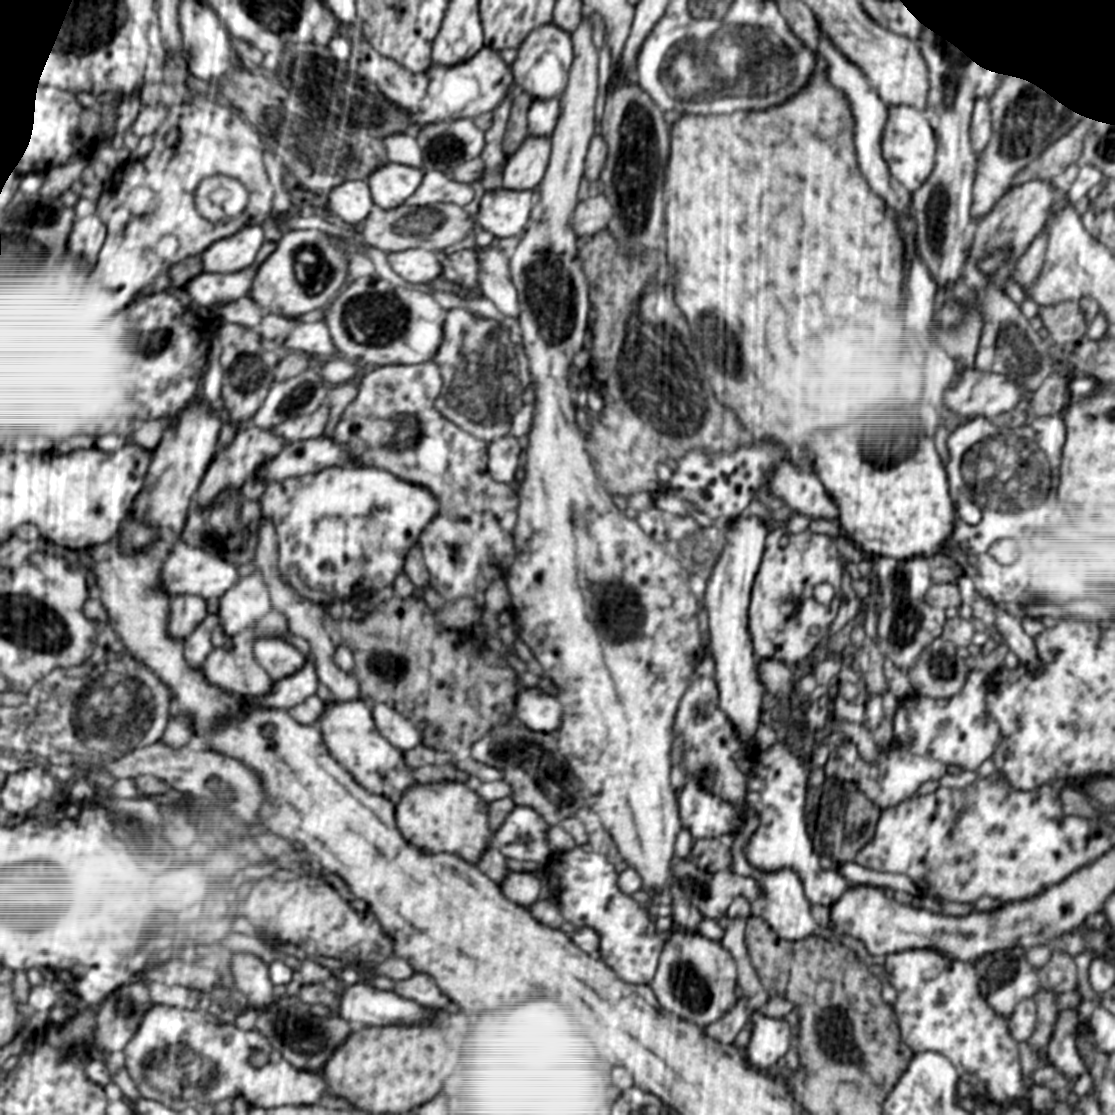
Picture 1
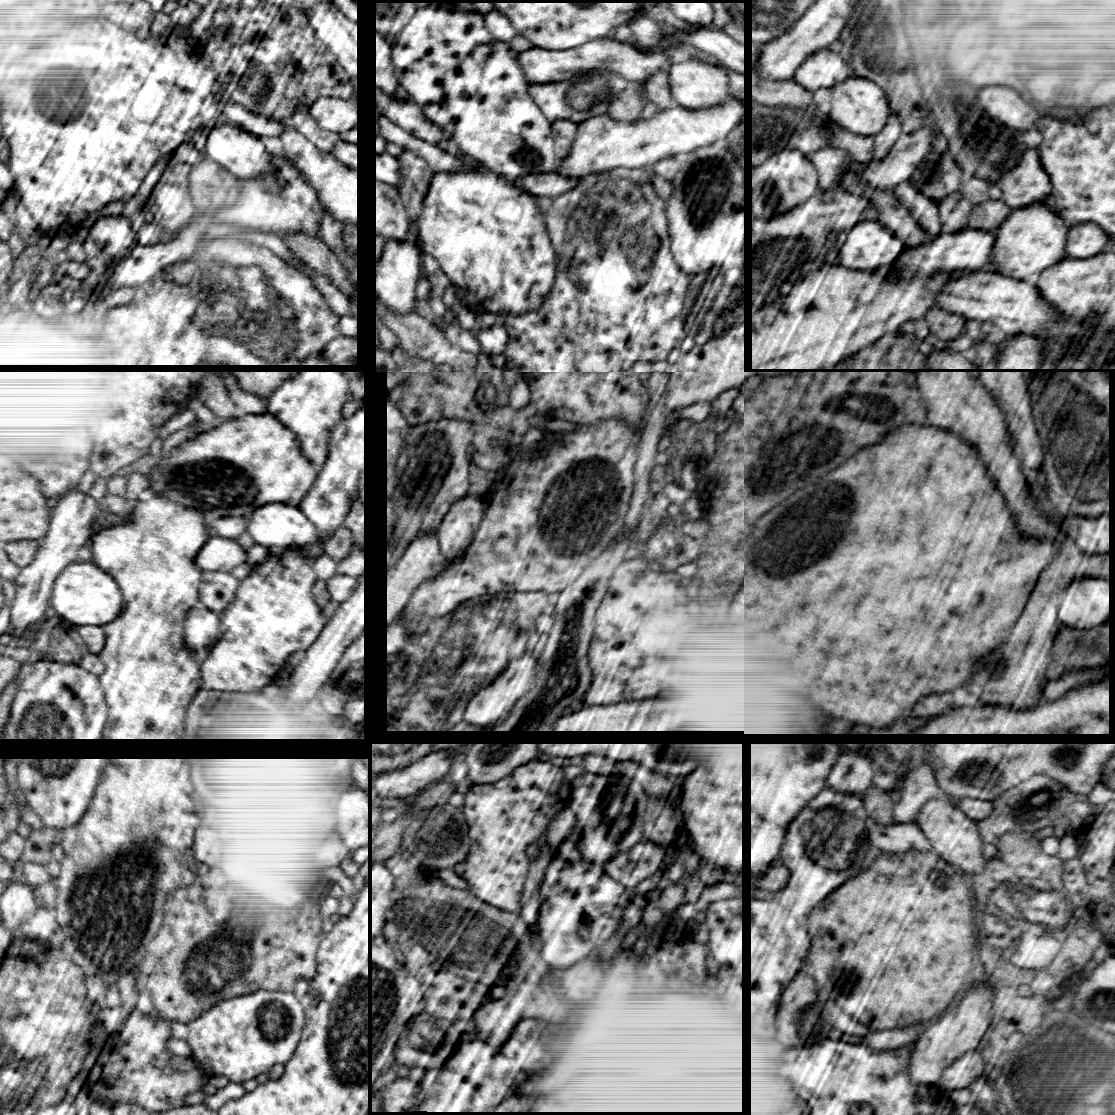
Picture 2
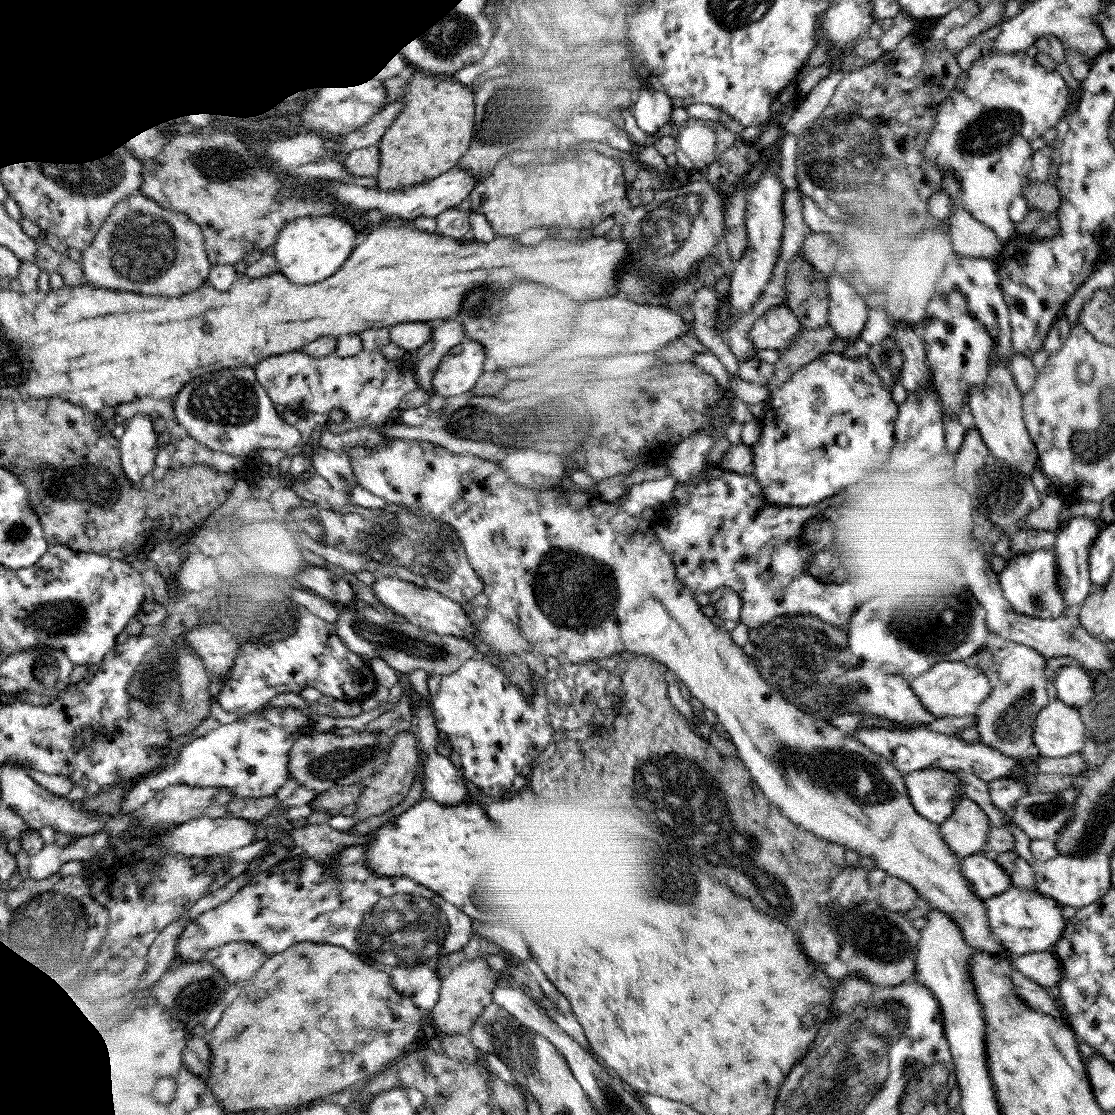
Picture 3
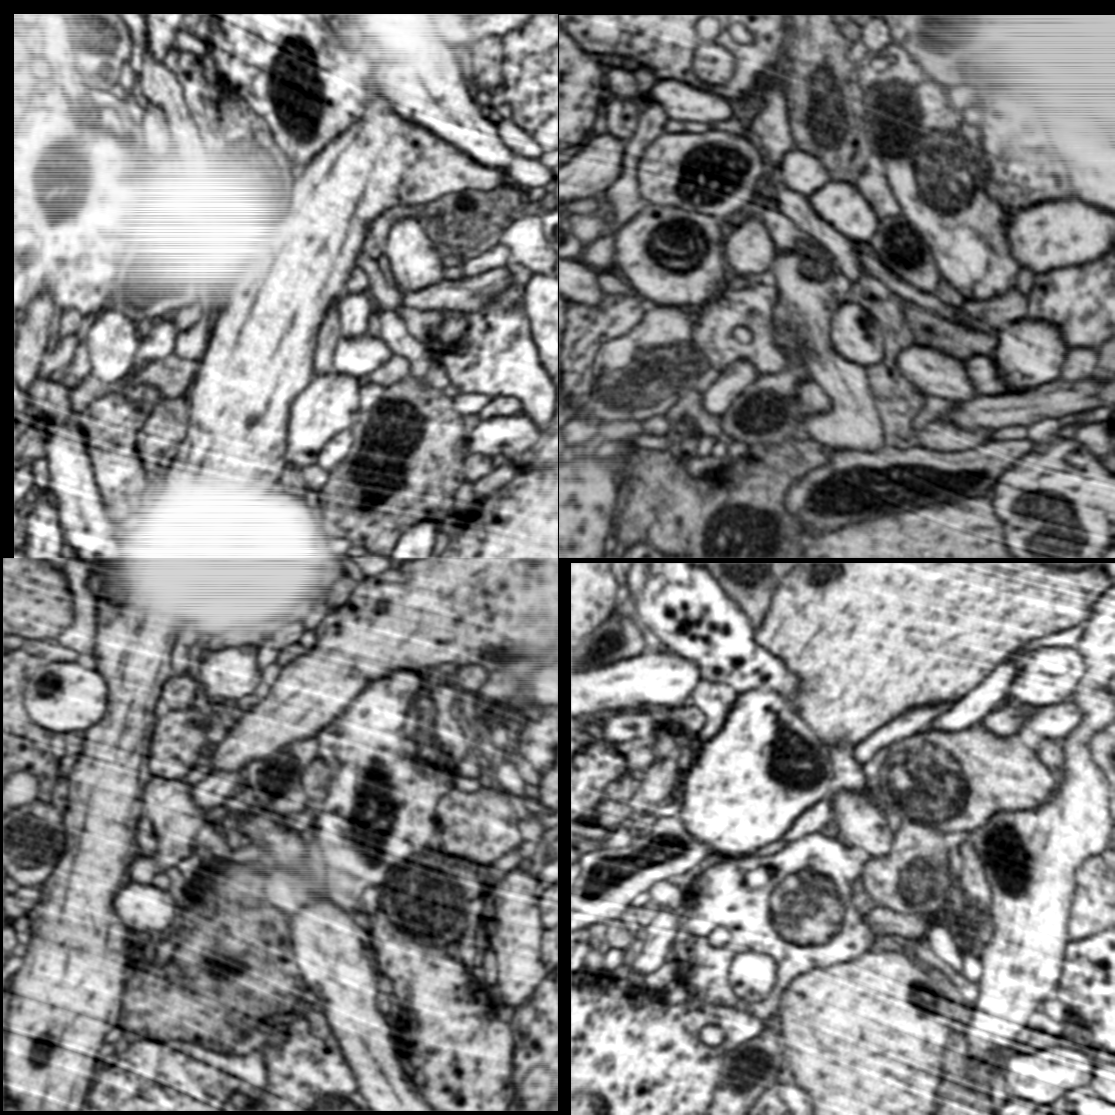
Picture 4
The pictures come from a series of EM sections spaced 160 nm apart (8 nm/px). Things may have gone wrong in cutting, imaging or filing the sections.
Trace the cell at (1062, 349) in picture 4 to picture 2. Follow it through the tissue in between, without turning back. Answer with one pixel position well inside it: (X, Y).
(1030, 242)

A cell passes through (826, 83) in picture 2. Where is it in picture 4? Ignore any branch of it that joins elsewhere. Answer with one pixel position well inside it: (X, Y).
(803, 172)

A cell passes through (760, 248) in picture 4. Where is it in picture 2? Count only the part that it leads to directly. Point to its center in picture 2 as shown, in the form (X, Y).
(786, 182)

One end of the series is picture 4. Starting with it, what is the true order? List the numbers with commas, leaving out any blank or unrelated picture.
4, 1, 3, 2

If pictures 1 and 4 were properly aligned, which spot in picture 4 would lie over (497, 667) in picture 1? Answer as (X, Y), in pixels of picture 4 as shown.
(430, 509)

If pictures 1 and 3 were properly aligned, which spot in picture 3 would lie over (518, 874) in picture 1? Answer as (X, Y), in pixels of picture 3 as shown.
(430, 347)

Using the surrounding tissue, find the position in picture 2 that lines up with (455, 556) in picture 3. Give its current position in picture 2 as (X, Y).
(500, 621)

